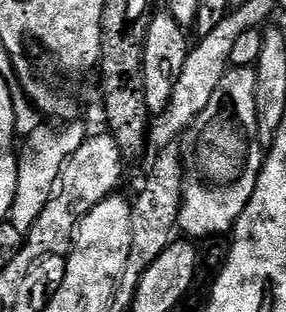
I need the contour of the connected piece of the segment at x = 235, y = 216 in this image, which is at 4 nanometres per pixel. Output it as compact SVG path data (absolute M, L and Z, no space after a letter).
M231 67L220 78L212 102L190 123L180 140L182 166L186 174L186 187L182 190L182 205L178 214L178 228L190 238L222 238L233 233L234 223L244 214L256 190L258 175L262 172L264 149L256 130L256 78L253 68Z

